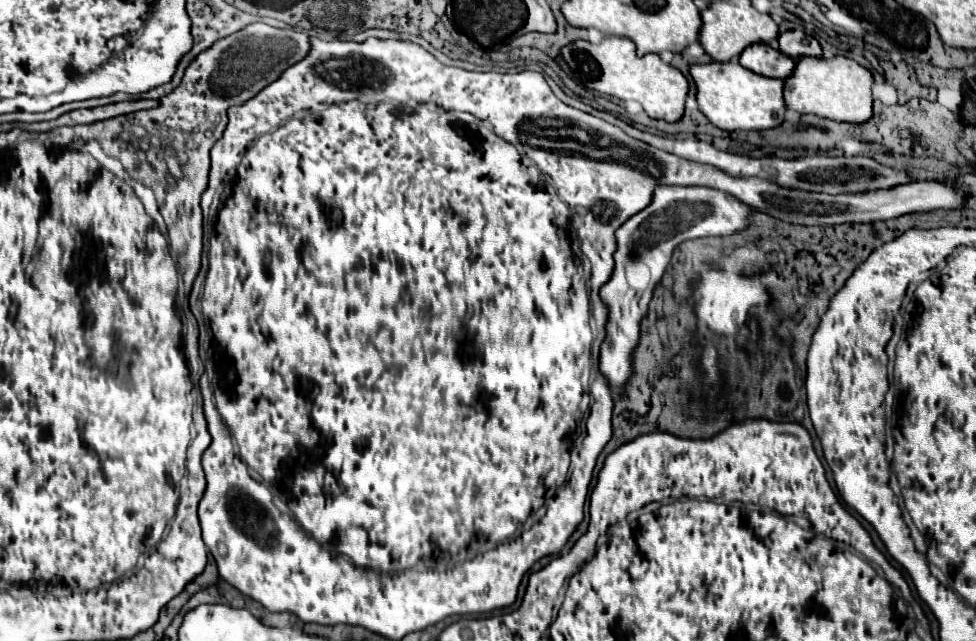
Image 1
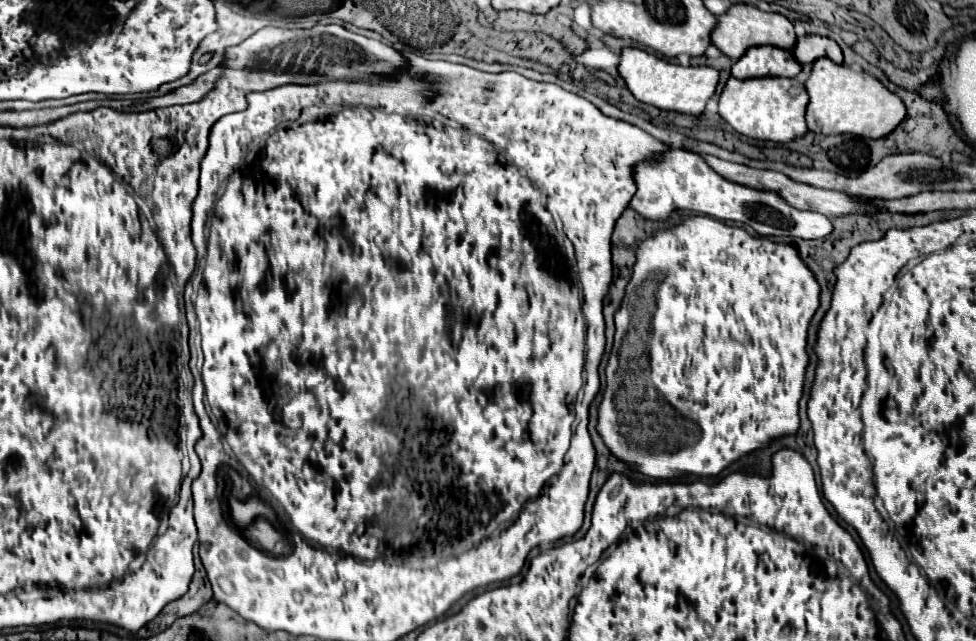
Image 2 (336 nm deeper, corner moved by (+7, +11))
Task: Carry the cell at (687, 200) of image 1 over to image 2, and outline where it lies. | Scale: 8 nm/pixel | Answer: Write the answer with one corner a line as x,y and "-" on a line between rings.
671,150
667,152
659,162
653,164
637,164
633,170
635,176
635,184
637,184
637,192
631,198
629,206
639,214
645,216
645,220
653,220
653,222
663,222
667,218
671,218
675,208
689,208
691,212
697,214
705,214
711,218
717,218
721,222
741,222
741,224
749,224
759,236
769,236
769,238
777,238
777,236
795,236
795,238
805,238
805,240
817,240
827,236
833,226
829,222
827,216
819,214
819,212
809,212
809,210
797,210
789,204
785,204
785,200
781,200
781,196
777,196
777,192
761,192
757,188
745,188
741,184
731,184
731,180
725,180
721,174
713,172
713,168
709,168
709,164
705,164
701,154
695,152
687,152
687,150

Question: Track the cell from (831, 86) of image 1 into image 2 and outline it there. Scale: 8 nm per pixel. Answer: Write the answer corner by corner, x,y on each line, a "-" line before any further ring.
829,58
813,62
813,70
805,82
809,92
807,126
821,134
857,134
865,138
883,138
905,118
905,106
897,94
887,90
869,72
857,72
847,64
833,64

